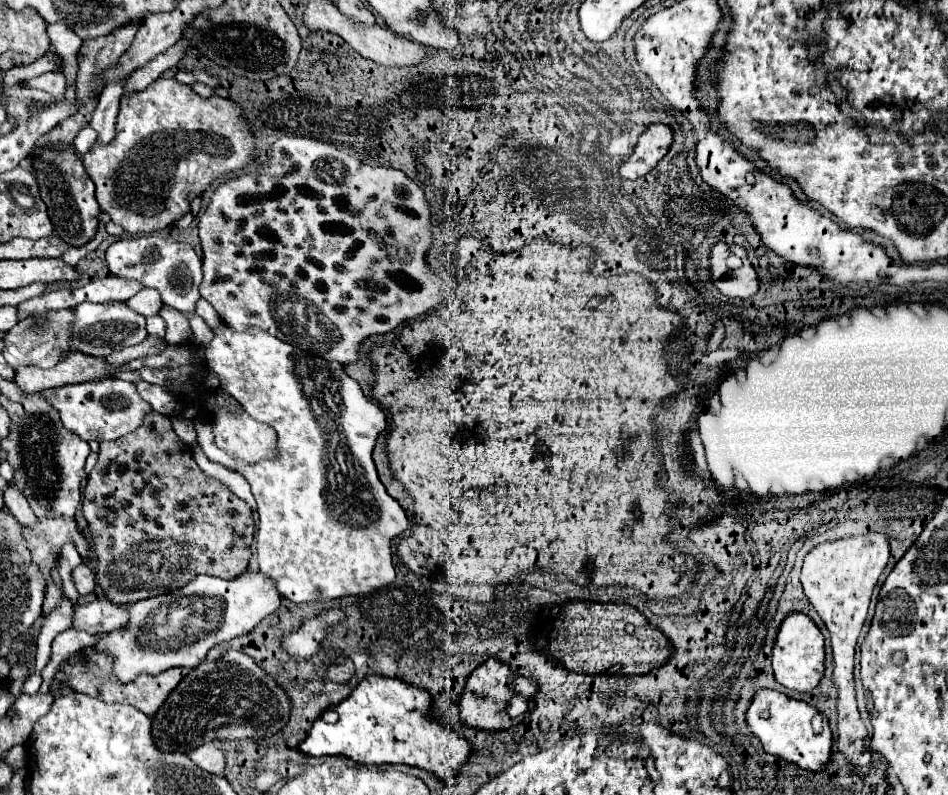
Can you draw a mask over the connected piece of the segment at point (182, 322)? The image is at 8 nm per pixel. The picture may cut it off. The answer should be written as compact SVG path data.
M162 306L160 316L166 320L168 330L166 330L166 340L170 344L182 344L186 340L192 338L190 334L190 324L186 322L186 318L182 318L182 314L170 306Z

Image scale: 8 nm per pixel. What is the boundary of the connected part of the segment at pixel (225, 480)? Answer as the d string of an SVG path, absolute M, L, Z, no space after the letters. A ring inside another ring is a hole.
M199 447L193 450L193 458L206 476L216 478L218 482L222 482L230 492L234 492L238 498L242 498L256 512L256 500L254 500L254 496L250 492L250 484L242 476L238 476L236 472L232 472L232 470L228 470L224 466L218 466L216 462L210 462L202 454L202 449Z

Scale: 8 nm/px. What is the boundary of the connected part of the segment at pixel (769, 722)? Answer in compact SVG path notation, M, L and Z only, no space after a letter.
M760 688L748 710L746 710L746 724L752 734L762 742L764 750L768 754L774 754L786 762L798 764L806 770L820 770L830 760L832 752L832 730L828 726L828 732L816 732L812 726L812 720L818 716L818 708L804 700L788 698L786 694L780 694L776 690Z

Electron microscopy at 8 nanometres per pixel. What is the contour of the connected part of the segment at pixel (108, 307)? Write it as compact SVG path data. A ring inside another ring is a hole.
M82 302L74 308L74 322L70 328L70 350L96 358L106 358L126 346L136 346L146 340L144 316L132 312L126 304L90 304Z

